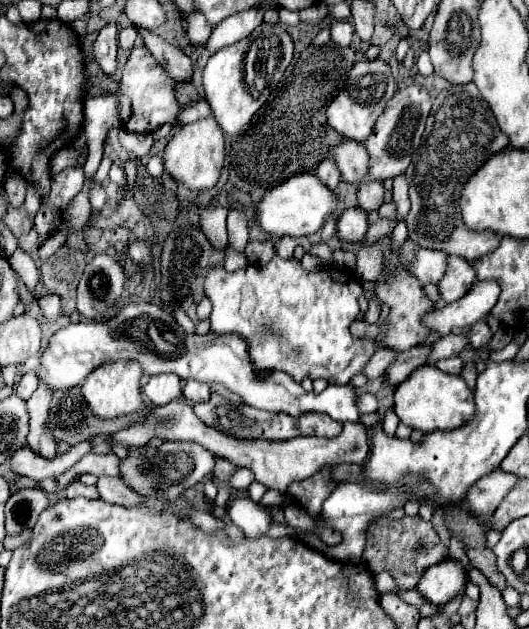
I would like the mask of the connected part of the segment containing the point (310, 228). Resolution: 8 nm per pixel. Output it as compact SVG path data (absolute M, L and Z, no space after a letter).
M301 173L265 191L261 201L257 203L257 225L273 239L305 237L317 233L323 227L327 217L333 213L335 205L337 205L335 195L317 179L317 175Z

